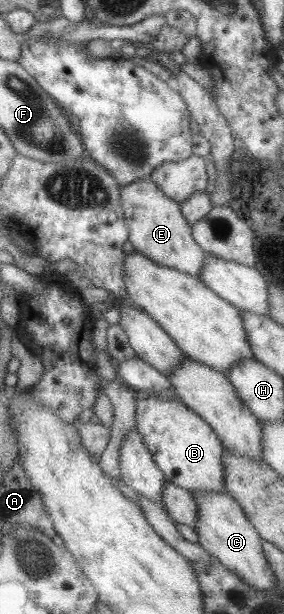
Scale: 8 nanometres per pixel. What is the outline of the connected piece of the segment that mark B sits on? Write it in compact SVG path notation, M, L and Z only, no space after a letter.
M137 391L135 401L136 430L142 435L145 447L167 480L191 494L226 490L222 460L226 450L218 435L197 412L180 400L153 396L149 392Z

